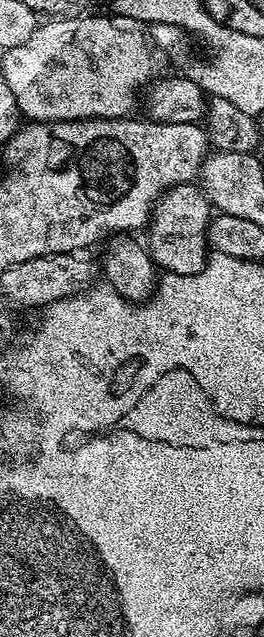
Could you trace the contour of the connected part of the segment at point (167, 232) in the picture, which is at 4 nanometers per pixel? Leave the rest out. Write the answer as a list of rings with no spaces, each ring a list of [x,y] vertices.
[[[196,183],[177,184],[167,189],[154,204],[147,225],[147,249],[156,267],[174,276],[199,274],[211,252],[207,238],[210,219],[209,199]]]

